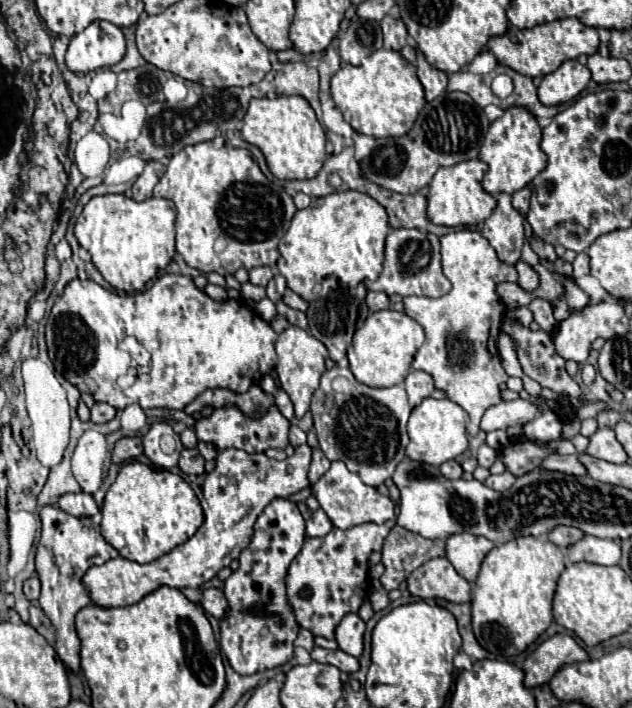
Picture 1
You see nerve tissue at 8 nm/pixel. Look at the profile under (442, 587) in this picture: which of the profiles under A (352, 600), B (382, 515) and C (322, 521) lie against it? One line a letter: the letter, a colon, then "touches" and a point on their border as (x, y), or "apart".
A: apart
B: apart
C: apart

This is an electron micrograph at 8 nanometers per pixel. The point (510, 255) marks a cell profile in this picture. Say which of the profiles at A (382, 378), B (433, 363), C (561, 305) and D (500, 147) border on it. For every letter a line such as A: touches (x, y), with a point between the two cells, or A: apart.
A: apart
B: touches (494, 249)
C: apart
D: touches (503, 192)

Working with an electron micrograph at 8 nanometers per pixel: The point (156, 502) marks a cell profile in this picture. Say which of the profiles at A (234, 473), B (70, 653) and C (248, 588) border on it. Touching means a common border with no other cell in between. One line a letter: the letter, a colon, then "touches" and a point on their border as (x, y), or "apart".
A: touches (176, 545)
B: touches (107, 540)
C: apart

